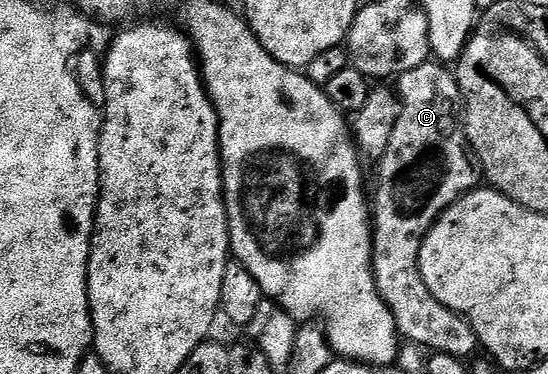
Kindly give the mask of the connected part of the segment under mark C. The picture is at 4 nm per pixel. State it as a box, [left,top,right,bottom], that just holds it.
[372,62,482,358]

